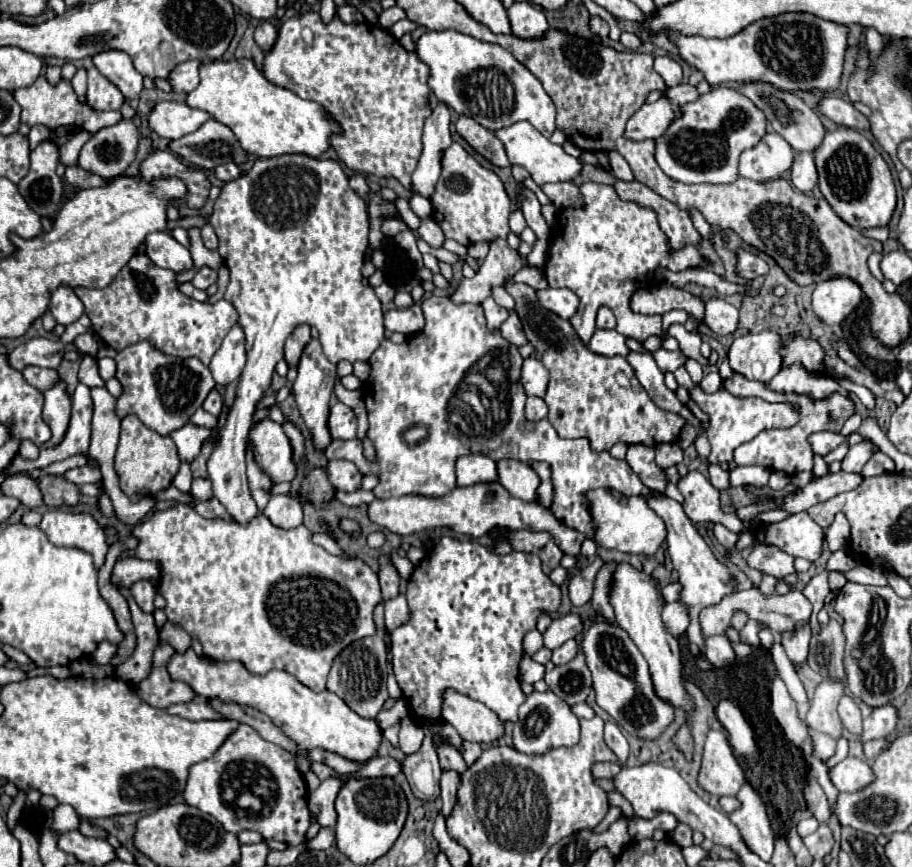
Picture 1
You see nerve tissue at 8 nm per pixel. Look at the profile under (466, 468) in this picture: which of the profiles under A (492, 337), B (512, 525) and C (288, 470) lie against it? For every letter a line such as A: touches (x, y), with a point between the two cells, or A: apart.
A: touches (466, 454)
B: touches (477, 483)
C: apart

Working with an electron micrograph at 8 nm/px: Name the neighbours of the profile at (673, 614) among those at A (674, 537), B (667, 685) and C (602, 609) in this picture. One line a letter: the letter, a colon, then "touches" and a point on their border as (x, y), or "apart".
A: touches (687, 612)
B: touches (663, 621)
C: apart

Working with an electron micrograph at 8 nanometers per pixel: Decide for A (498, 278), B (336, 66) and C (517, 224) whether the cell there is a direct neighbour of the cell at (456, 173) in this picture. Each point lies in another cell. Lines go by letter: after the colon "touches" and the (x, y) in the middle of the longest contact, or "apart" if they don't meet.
A: touches (498, 238)
B: touches (432, 208)
C: touches (508, 222)

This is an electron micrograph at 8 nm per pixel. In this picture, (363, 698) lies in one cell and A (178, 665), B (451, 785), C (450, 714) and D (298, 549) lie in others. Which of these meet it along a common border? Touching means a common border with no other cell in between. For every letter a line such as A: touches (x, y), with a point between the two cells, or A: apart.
A: touches (348, 705)
B: apart
C: apart
D: touches (340, 652)

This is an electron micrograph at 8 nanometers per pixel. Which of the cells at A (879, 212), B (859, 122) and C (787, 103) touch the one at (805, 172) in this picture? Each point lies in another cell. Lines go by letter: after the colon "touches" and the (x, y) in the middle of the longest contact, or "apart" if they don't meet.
A: touches (816, 170)
B: apart
C: touches (804, 151)

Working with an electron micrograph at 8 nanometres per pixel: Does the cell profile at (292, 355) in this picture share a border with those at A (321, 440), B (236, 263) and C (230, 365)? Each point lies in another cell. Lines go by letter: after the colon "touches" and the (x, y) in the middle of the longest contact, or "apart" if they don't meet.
A: touches (302, 351)
B: touches (290, 334)
C: apart

